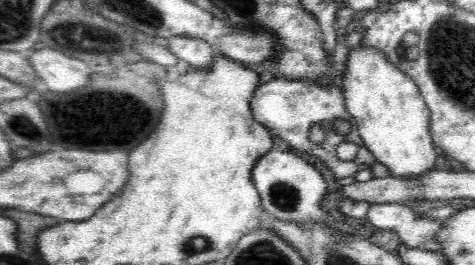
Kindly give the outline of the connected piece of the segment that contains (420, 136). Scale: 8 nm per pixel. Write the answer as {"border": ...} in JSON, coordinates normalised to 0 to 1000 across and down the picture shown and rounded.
{"border":[[[749,170],[735,189],[720,336],[728,408],[747,453],[749,487],[766,551],[792,592],[794,611],[813,623],[821,660],[829,668],[861,668],[893,657],[914,634],[914,611],[924,585],[905,509],[905,411],[888,366],[876,306],[851,279],[834,245],[817,230],[808,192],[792,177]]]}

